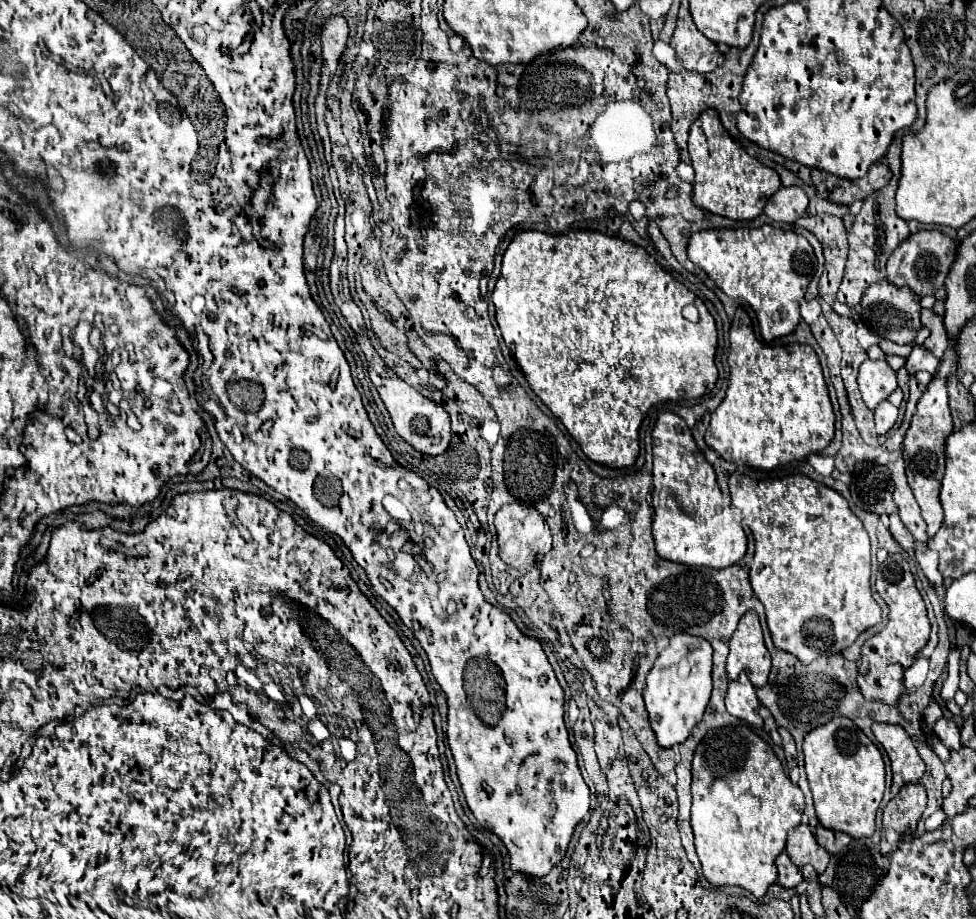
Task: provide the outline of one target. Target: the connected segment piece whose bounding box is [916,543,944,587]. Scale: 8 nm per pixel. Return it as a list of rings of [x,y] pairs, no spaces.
[[[916,543],[916,559],[924,571],[924,575],[928,577],[928,581],[934,585],[934,587],[942,587],[942,571],[938,569],[938,553],[930,551],[924,543]]]

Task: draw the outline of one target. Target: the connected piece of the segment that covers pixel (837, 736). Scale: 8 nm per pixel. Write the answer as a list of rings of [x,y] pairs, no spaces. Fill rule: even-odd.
[[[836,717],[804,737],[804,759],[820,823],[826,829],[844,831],[854,839],[872,837],[876,829],[876,811],[886,789],[884,759],[878,747],[854,725],[854,721]]]

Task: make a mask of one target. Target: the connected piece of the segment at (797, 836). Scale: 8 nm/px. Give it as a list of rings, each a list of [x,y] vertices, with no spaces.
[[[800,823],[796,829],[792,829],[788,833],[786,853],[794,865],[802,867],[802,865],[810,863],[816,869],[816,873],[824,873],[828,859],[830,859],[830,853],[826,853],[814,841],[814,833],[812,833],[812,827],[808,823]]]

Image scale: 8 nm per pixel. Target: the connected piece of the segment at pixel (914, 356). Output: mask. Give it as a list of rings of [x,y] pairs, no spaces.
[[[915,343],[911,353],[906,357],[906,369],[910,373],[916,373],[920,369],[924,369],[928,373],[938,373],[938,365],[940,365],[940,359],[934,357],[920,344]]]

